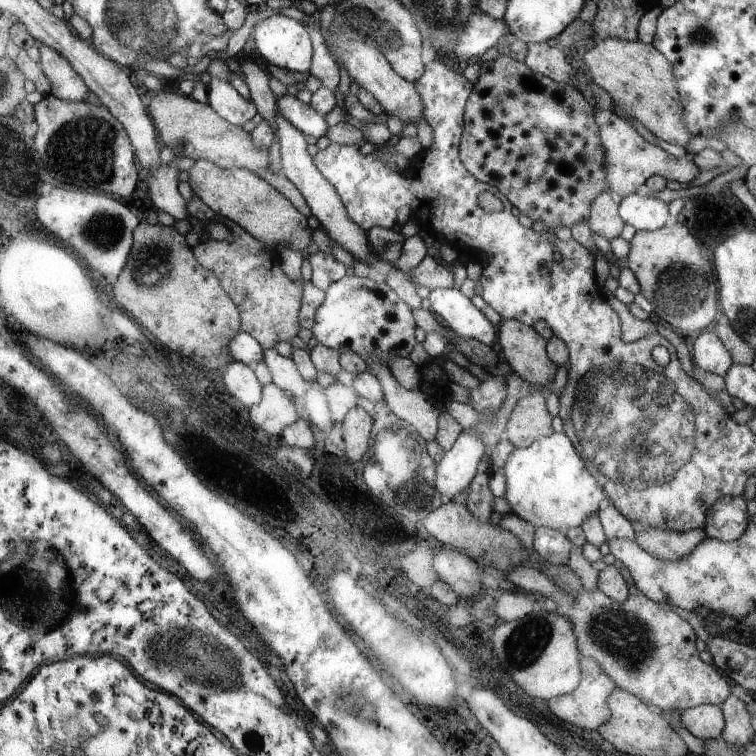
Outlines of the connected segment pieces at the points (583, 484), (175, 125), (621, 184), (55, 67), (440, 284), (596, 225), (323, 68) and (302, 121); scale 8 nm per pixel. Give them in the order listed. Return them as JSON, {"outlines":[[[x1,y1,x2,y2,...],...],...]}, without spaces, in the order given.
{"outlines":[[[554,432,526,448,515,448,503,466,503,473,507,480,503,498,511,508,510,513,536,528,545,527,564,533,567,529,581,526,589,516,597,514,600,502,606,498,596,478,586,470,584,462,576,454,572,440,564,432]],[[172,92,152,93,146,99,148,112,155,124,157,135,163,147,168,146,175,152,176,157,188,157,196,161,206,159,215,162,219,167,226,169,246,169,253,171,257,175,262,170,269,170,270,151,259,147,254,142,253,135,244,130,243,127,234,125,224,118,221,118,216,111,206,103,198,103,196,99,192,99,190,95,184,95,180,92,172,94]],[[596,110,597,127,600,128,602,146,605,147,605,168,608,172,610,192,620,199,636,194,638,188,652,176,660,176,666,181,680,184,690,184,698,176,697,164,690,156,675,158,666,153,661,147,654,146,636,131,633,123,617,115,612,110]],[[40,44,39,63,46,78,50,80,52,95,70,102,86,101,90,94,89,89,64,56]],[[430,253,416,268,413,268,412,280,430,290,451,289,455,286,455,273,448,270,443,263,435,261]],[[603,191,593,202,592,213,588,218,587,226,594,234,611,241,620,236,624,228,622,220,621,214,618,214,618,204,612,200,610,192]],[[314,18,308,24,309,34,314,42,314,59,312,74,321,81,322,87,328,88,330,92,335,92,340,84,339,64,333,60,333,57,327,50,326,43,321,32,320,18]],[[290,94,275,99,278,112,306,136,319,139,329,133,331,126,326,122,326,118,312,106,303,104]]]}

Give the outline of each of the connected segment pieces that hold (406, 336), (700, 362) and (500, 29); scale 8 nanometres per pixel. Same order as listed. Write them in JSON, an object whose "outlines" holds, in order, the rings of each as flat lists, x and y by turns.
{"outlines":[[[344,275,340,280,331,284,325,293,326,298,316,309,314,324,310,327,313,336,320,344,337,350,339,354,352,350,362,359,374,359,388,368,391,360,396,357,408,357,412,348,416,346,414,332,416,332,417,324,413,310,386,284,386,281,377,282,371,276]],[[703,331,692,344,691,357,697,370,724,377,733,367,732,356,714,332]],[[475,12,468,16,466,26,454,40,452,53,461,61,483,55,508,33,510,30,503,18,496,20,486,13]]]}

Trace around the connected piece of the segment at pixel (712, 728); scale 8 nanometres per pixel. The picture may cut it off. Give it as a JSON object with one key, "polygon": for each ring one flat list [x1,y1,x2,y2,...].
{"polygon":[[700,705,683,710,681,722,696,738,717,739,724,732,725,715,720,706]]}

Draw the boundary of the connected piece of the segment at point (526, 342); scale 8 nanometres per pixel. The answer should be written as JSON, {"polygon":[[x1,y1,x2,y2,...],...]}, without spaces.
{"polygon":[[502,319,498,326,499,336,496,340,500,344,501,355,511,366,511,370,530,384,546,386,553,382,556,374,556,363,546,354,546,341,538,336,532,325,526,325,518,320]]}

